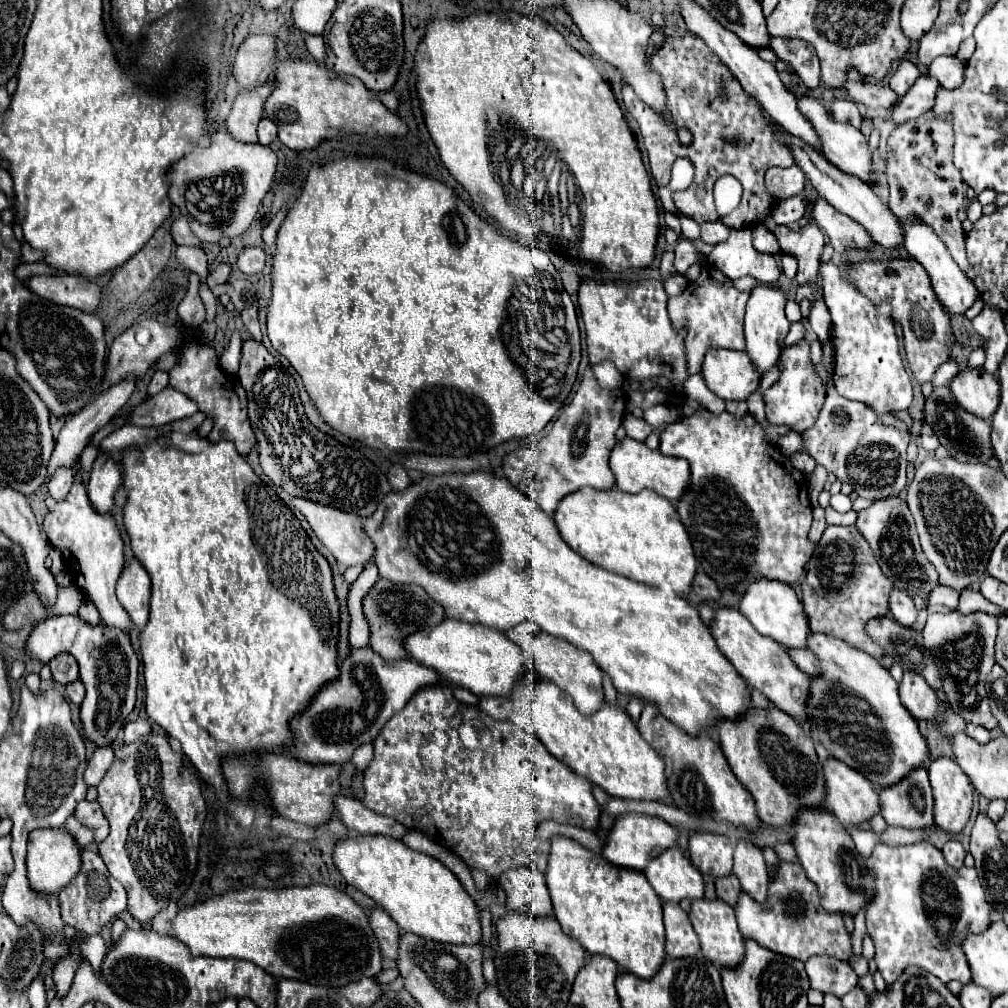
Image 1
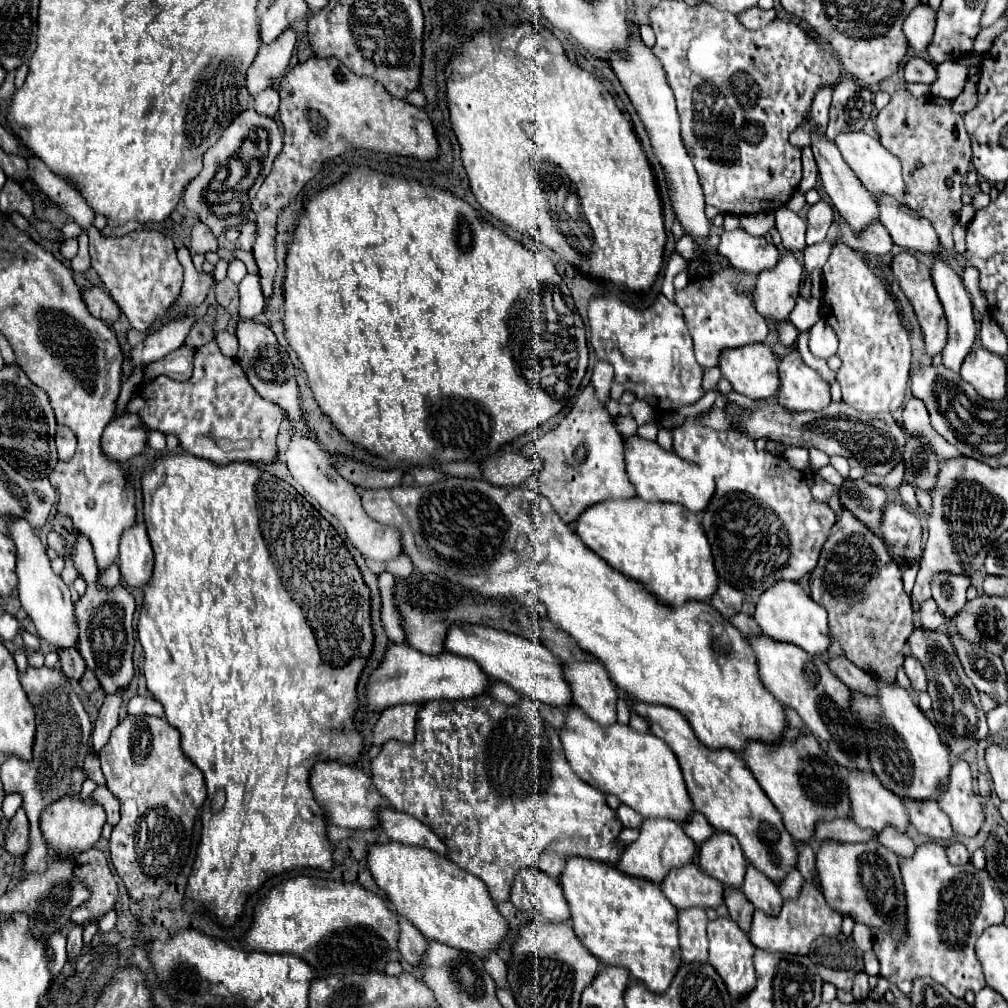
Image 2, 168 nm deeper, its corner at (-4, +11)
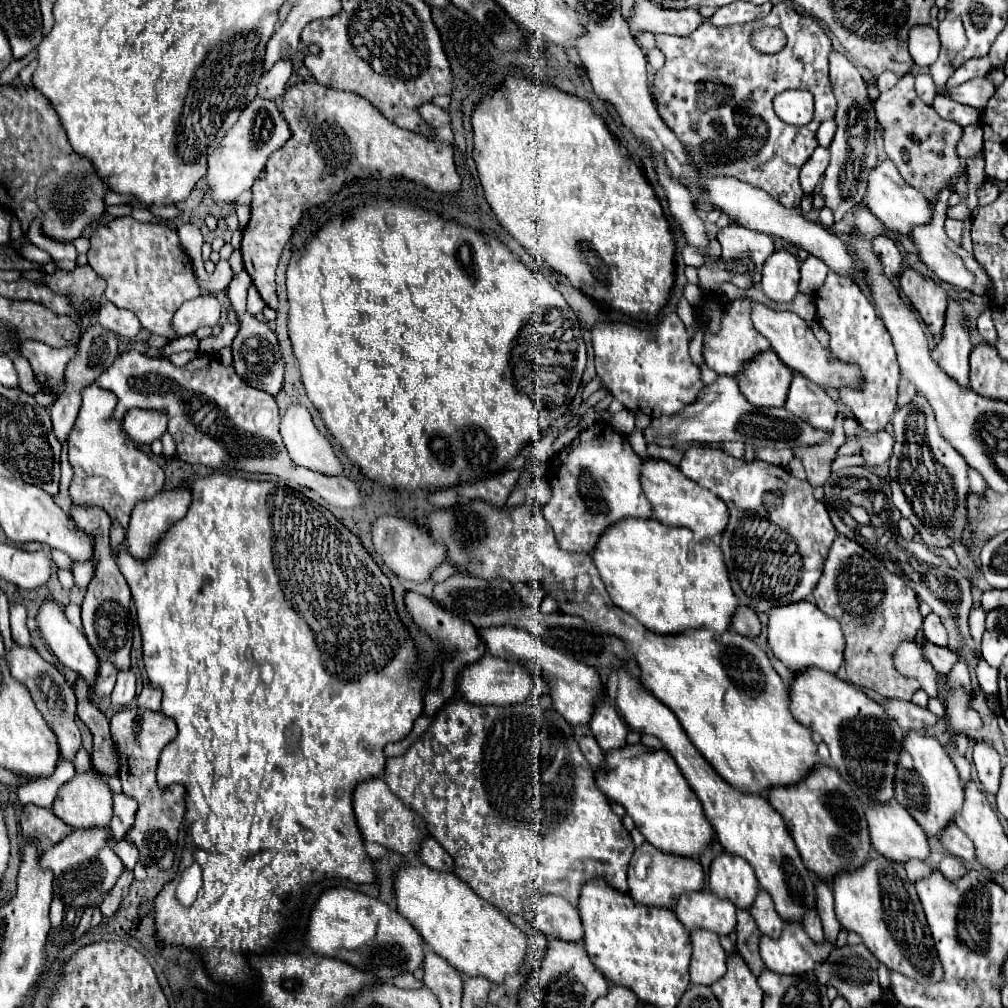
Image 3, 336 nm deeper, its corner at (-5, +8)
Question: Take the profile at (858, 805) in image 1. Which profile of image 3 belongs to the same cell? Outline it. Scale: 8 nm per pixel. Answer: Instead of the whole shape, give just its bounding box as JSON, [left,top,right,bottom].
[866,801,930,865]

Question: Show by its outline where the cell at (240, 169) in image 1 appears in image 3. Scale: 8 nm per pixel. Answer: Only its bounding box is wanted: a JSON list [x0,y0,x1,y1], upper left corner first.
[208,97,290,225]

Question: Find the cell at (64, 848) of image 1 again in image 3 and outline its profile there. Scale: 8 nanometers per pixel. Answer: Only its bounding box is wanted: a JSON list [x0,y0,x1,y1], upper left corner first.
[52,771,112,829]

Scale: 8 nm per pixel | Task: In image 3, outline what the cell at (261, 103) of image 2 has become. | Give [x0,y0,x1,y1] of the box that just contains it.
[258,59,292,99]

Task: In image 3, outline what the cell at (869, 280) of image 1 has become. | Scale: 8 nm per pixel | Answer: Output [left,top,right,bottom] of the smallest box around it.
[900,269,948,335]

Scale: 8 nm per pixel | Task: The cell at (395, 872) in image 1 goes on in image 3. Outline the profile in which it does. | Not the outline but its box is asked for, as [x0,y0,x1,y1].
[394,865,528,985]

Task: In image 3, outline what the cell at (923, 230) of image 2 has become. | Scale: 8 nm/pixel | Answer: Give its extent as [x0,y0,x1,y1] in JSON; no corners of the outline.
[912,185,992,297]

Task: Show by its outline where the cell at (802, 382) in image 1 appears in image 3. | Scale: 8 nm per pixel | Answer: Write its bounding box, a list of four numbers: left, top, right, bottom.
[786,373,838,431]

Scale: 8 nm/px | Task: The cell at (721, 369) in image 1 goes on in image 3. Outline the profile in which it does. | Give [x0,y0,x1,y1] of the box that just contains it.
[738,353,792,407]

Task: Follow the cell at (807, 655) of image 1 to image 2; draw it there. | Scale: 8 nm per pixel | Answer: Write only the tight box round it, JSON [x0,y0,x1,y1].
[827,656,875,694]

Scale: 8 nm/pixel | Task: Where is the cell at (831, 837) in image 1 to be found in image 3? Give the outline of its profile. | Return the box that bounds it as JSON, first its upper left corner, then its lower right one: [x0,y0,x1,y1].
[832,855,944,983]

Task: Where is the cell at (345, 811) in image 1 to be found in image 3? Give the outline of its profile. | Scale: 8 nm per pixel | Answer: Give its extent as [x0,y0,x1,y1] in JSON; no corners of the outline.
[418,837,454,871]

